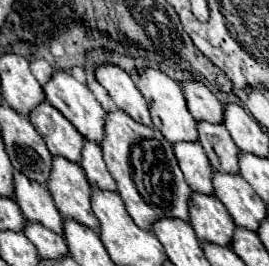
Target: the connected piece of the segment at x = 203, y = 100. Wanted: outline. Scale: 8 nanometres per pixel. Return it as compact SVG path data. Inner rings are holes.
M181 81L181 87L187 99L189 113L197 121L211 121L211 123L223 121L223 105L201 81Z

